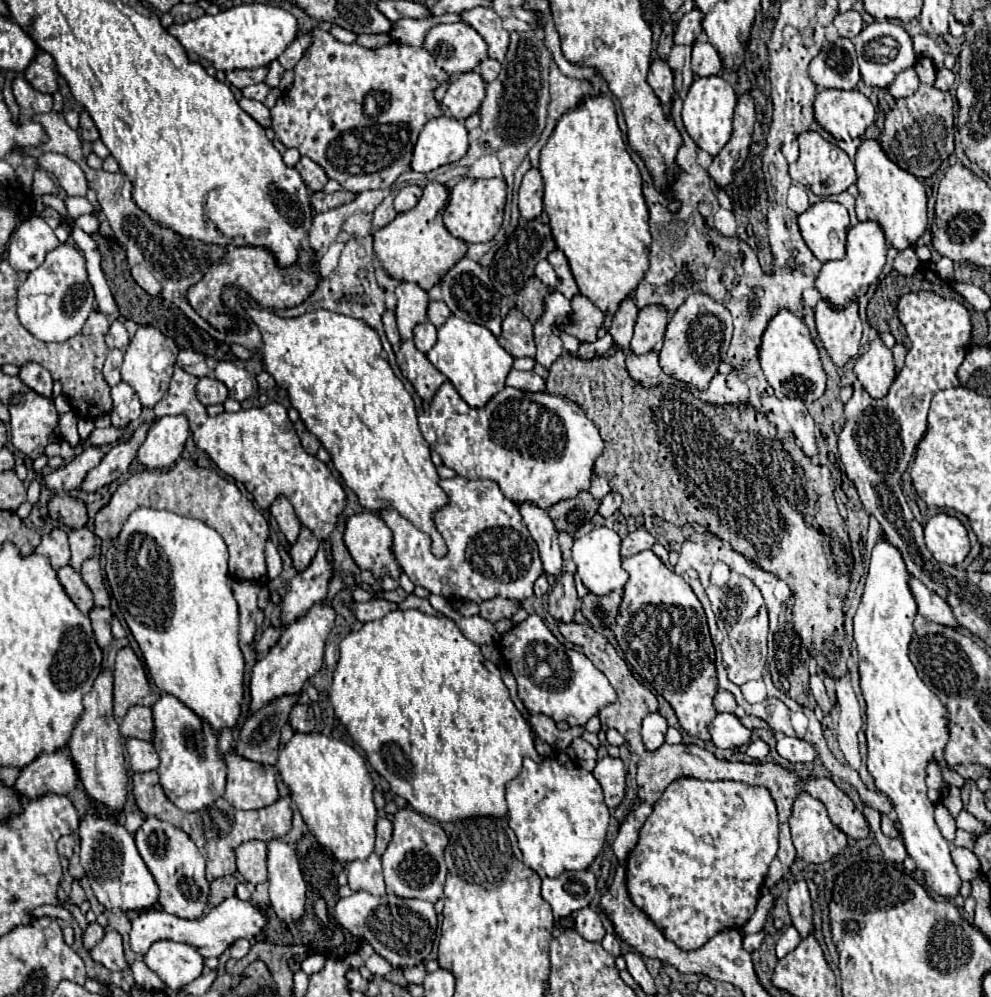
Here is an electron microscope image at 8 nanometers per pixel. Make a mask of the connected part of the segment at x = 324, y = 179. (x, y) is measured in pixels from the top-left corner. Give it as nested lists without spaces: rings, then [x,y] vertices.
[[[308,157],[300,159],[300,163],[296,165],[296,171],[300,173],[302,181],[306,183],[306,187],[310,191],[322,191],[324,185],[328,183],[328,175],[324,173],[324,169],[318,163],[314,163],[312,159],[308,159]]]

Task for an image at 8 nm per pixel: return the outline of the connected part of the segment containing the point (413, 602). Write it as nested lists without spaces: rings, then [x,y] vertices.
[[[408,595],[402,603],[398,603],[398,609],[400,611],[406,611],[406,609],[422,609],[424,613],[428,613],[428,615],[440,615],[438,611],[434,611],[432,609],[432,605],[428,603],[428,599],[420,599],[420,597],[416,597],[416,595]]]

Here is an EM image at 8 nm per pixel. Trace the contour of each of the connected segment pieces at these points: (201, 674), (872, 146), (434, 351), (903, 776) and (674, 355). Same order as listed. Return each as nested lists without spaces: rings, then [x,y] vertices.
[[[140,507],[132,511],[106,551],[106,577],[156,687],[178,697],[216,731],[234,727],[242,705],[244,659],[238,647],[238,605],[230,591],[228,547],[206,523],[172,511]]]
[[[864,141],[856,153],[856,173],[858,173],[858,197],[856,197],[856,215],[858,221],[876,221],[890,247],[904,251],[912,247],[926,231],[928,213],[926,213],[926,189],[924,185],[896,163],[892,163],[878,141]]]
[[[450,315],[442,327],[438,327],[436,345],[426,353],[430,363],[448,377],[448,381],[456,387],[460,397],[470,407],[484,407],[492,395],[504,389],[504,381],[508,371],[512,369],[512,357],[500,347],[498,339],[482,325],[468,323]]]
[[[886,539],[876,543],[876,547],[872,549],[866,589],[864,589],[858,613],[854,617],[854,641],[860,657],[860,663],[858,663],[860,689],[866,699],[866,723],[868,723],[866,725],[866,747],[868,747],[866,767],[870,777],[874,779],[876,789],[892,801],[892,807],[896,811],[896,821],[900,823],[902,843],[906,845],[908,855],[916,861],[918,869],[924,871],[926,887],[942,897],[956,897],[960,889],[960,877],[958,877],[956,865],[950,859],[948,841],[942,837],[942,833],[936,827],[934,803],[930,803],[926,795],[926,767],[930,763],[948,767],[944,763],[944,747],[950,735],[948,733],[950,719],[946,715],[946,707],[918,677],[908,655],[910,641],[914,637],[914,617],[916,617],[916,601],[910,593],[908,579],[910,579],[910,573],[906,571],[900,551],[894,545],[890,545]]]
[[[702,291],[692,293],[676,309],[668,323],[664,347],[660,349],[660,365],[664,373],[670,373],[696,389],[706,389],[710,379],[718,371],[718,363],[724,359],[724,351],[728,349],[730,339],[732,339],[732,315],[730,311],[726,311],[724,303],[718,303],[716,299]]]

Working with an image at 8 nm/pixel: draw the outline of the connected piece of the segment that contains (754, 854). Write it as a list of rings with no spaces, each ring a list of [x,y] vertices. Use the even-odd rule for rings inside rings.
[[[682,777],[676,779],[668,785],[668,789],[662,793],[662,797],[656,801],[652,815],[646,819],[642,831],[640,831],[640,839],[638,845],[634,847],[634,851],[628,855],[628,865],[626,865],[626,877],[628,877],[628,891],[632,901],[662,929],[662,933],[672,939],[678,947],[682,949],[696,949],[702,947],[710,937],[714,937],[716,933],[724,931],[724,929],[742,929],[742,923],[746,923],[750,919],[750,915],[754,913],[754,907],[760,899],[760,887],[764,883],[764,877],[768,873],[768,865],[772,863],[776,851],[778,851],[778,811],[776,811],[776,803],[770,795],[770,791],[766,791],[764,787],[754,787],[748,783],[736,783],[736,781],[700,781],[700,779],[692,779],[692,777]]]

